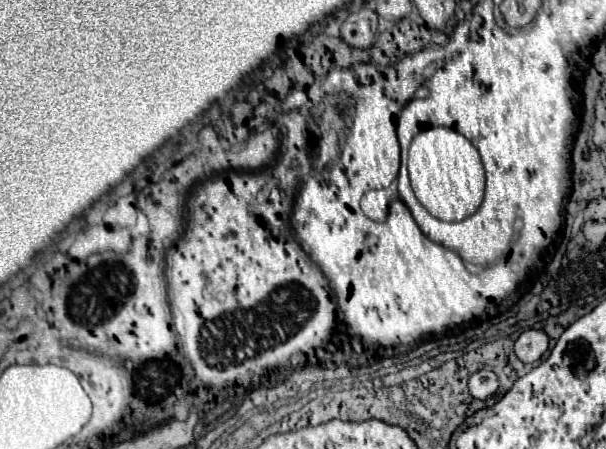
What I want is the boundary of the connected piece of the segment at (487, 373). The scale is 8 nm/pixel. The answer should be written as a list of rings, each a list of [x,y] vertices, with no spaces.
[[[477,370],[469,376],[469,392],[475,398],[489,398],[497,392],[497,374],[491,370]]]

